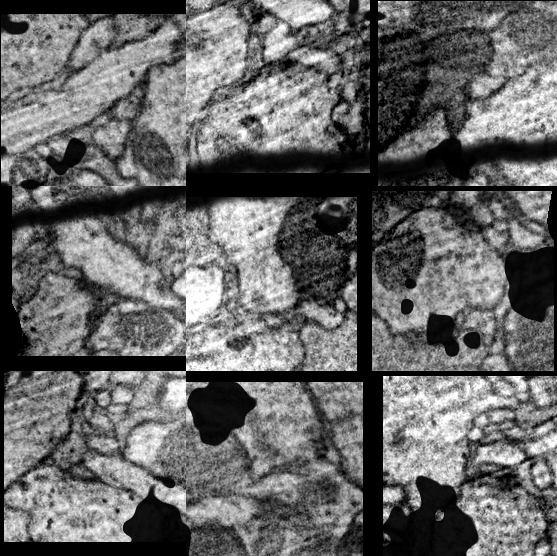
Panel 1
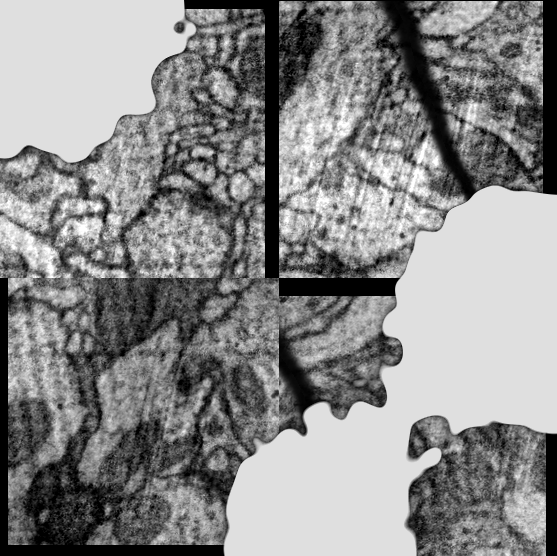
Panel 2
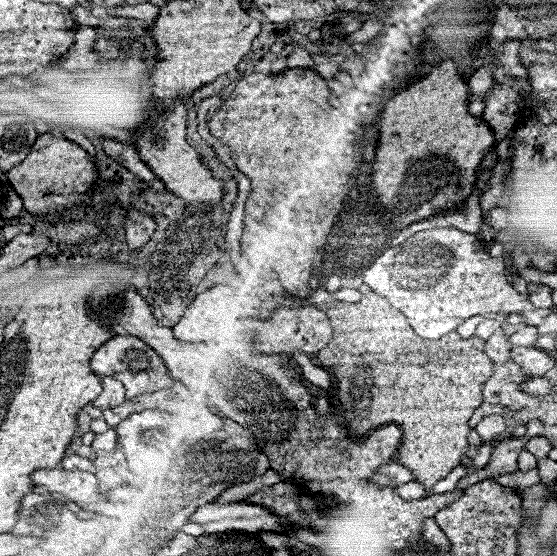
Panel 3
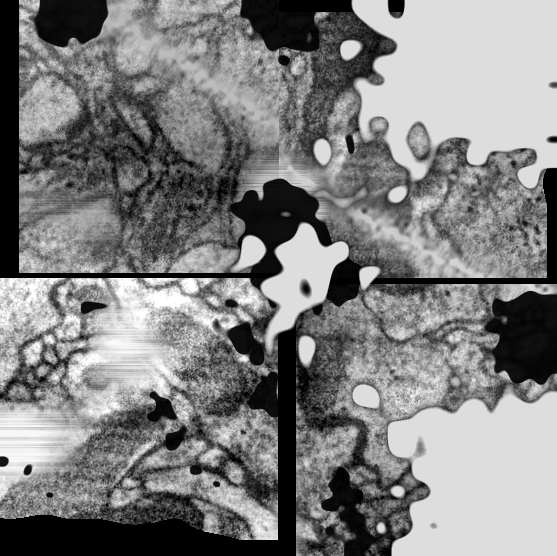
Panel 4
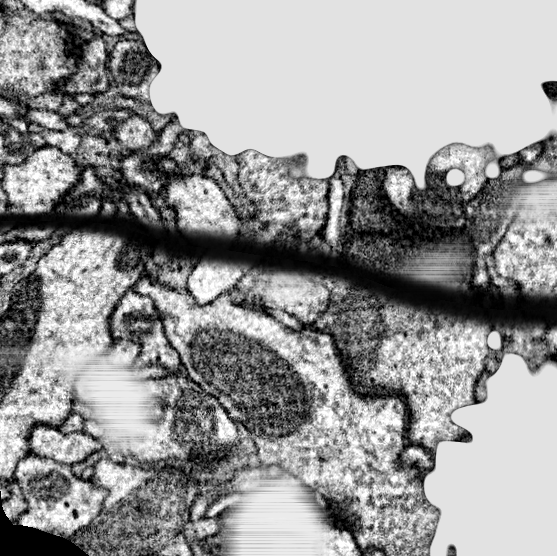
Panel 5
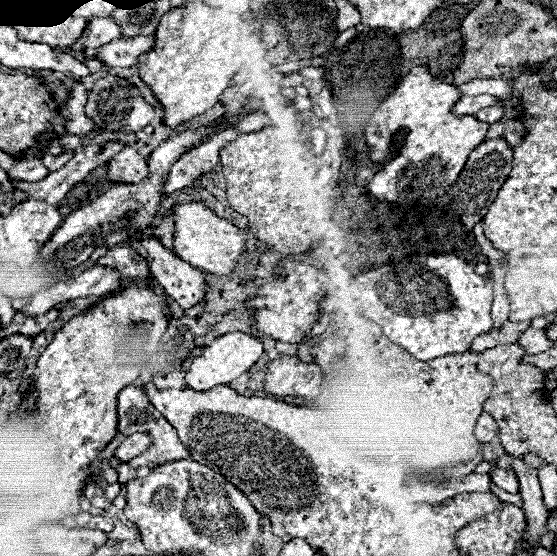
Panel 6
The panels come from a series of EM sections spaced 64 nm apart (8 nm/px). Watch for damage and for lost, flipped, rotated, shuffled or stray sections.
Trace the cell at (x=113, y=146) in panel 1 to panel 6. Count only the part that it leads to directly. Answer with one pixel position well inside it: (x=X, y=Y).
(x=129, y=166)

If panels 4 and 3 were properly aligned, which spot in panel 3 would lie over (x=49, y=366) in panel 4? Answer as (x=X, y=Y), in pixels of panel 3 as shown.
(x=97, y=432)

